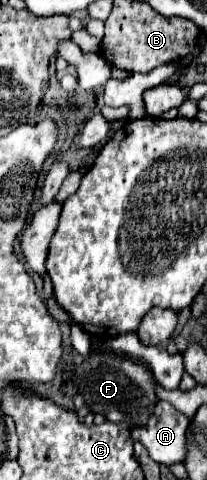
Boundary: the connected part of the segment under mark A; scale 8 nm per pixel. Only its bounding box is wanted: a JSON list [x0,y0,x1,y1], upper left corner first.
[132,401,190,463]

